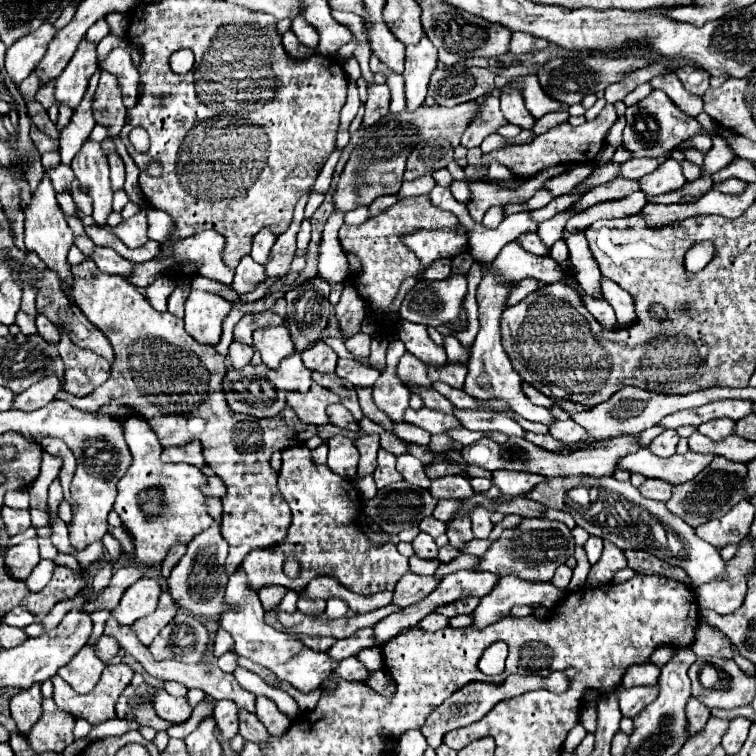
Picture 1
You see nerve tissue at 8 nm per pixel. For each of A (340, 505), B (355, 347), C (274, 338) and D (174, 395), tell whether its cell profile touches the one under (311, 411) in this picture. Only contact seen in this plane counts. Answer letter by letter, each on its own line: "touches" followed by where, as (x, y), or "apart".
A: apart
B: apart
C: apart
D: touches (299, 416)

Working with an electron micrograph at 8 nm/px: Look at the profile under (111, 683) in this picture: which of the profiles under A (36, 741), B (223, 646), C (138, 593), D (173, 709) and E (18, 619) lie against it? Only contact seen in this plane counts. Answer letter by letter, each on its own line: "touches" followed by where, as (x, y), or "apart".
A: touches (63, 709)
B: apart
C: apart
D: apart
E: apart

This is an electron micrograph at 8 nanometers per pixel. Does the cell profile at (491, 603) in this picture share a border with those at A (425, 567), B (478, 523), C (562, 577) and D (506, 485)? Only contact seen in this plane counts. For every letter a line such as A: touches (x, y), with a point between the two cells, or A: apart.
A: apart
B: apart
C: touches (557, 586)
D: apart

